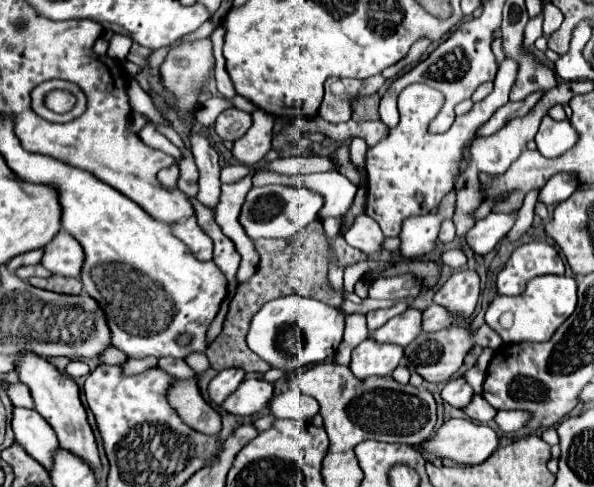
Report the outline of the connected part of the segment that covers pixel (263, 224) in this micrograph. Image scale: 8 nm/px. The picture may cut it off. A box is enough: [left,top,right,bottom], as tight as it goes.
[239,186,323,240]

